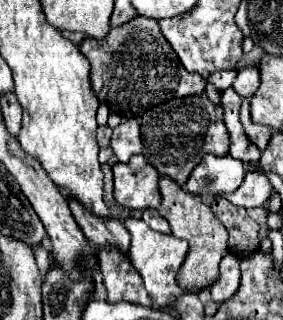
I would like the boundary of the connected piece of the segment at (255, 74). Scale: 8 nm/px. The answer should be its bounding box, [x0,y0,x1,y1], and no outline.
[232,66,260,98]

